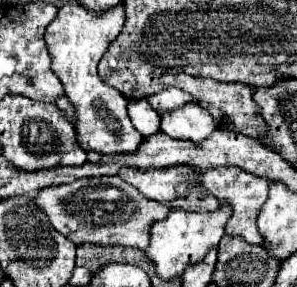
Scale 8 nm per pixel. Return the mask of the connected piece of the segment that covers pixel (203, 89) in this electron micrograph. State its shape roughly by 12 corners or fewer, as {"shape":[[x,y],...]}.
{"shape":[[166,73],[160,83],[198,97],[220,129],[258,139],[252,89],[244,83]]}

